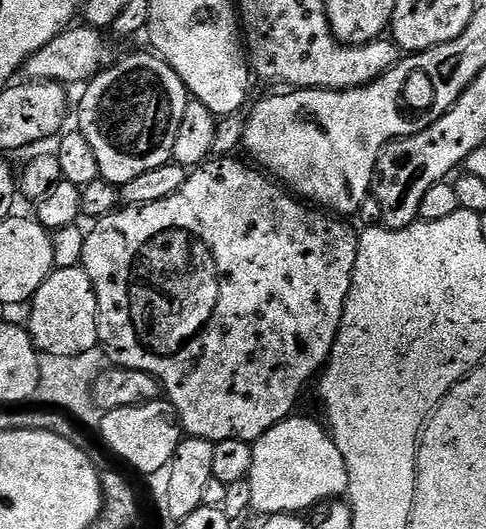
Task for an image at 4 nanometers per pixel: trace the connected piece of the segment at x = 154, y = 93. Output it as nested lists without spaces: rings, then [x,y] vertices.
[[[152,51],[137,52],[115,64],[84,85],[76,127],[95,150],[100,179],[122,186],[172,161],[175,134],[191,95],[179,74]]]

